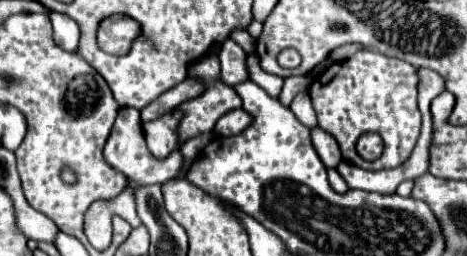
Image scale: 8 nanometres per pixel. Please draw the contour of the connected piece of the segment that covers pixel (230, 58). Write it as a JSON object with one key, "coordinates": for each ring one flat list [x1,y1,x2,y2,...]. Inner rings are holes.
{"coordinates":[[226,40,220,48,220,62,222,62,222,82,232,86,236,82,248,80,248,72,244,66,246,60,246,52,234,42,234,40]]}

